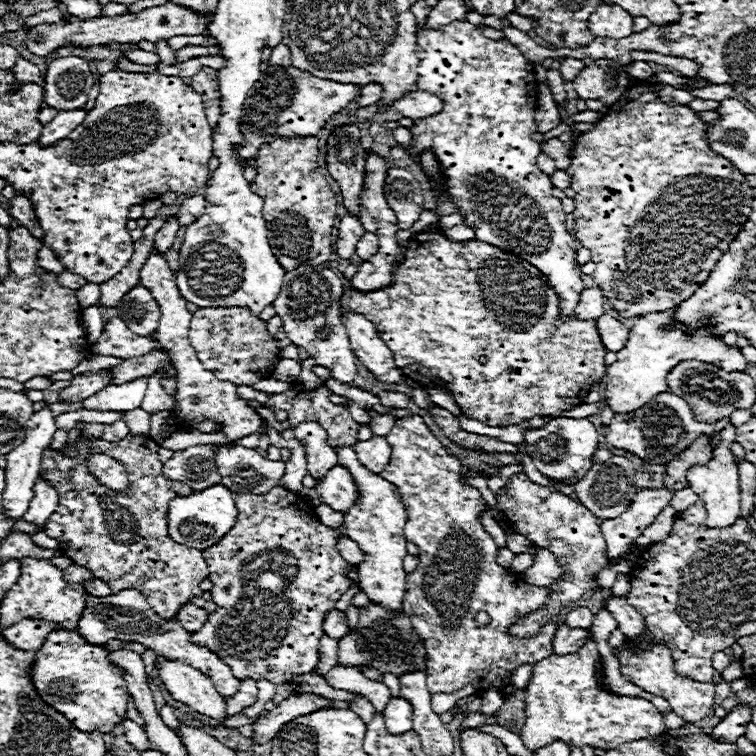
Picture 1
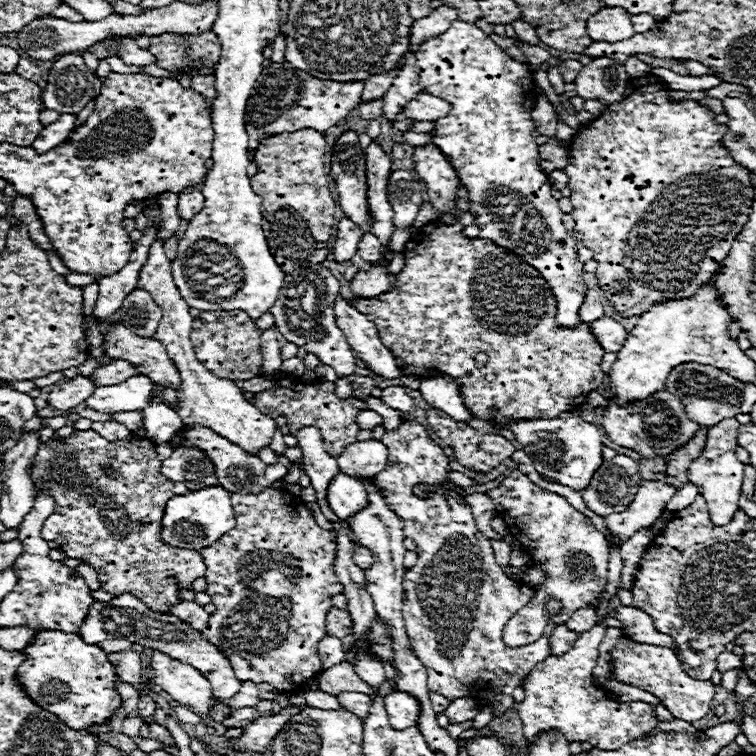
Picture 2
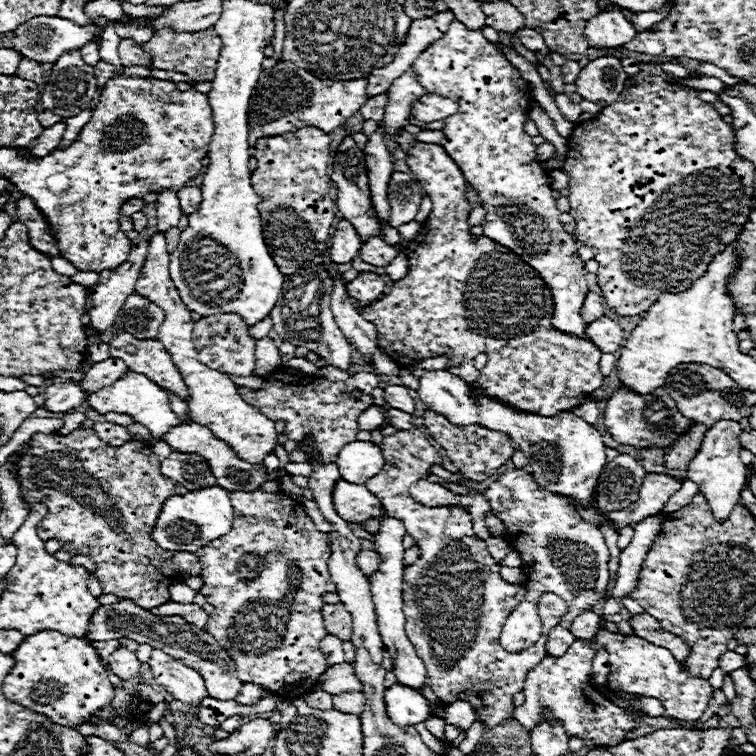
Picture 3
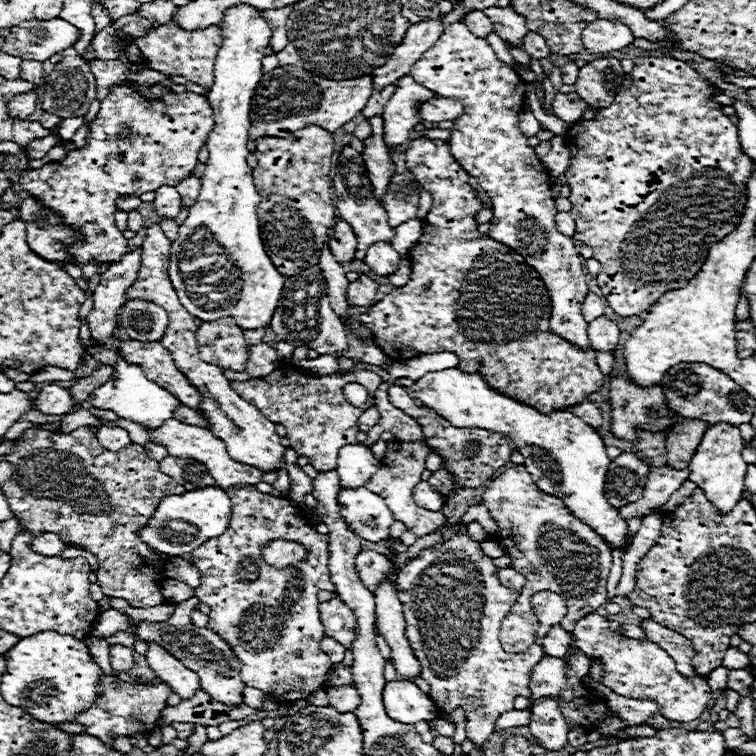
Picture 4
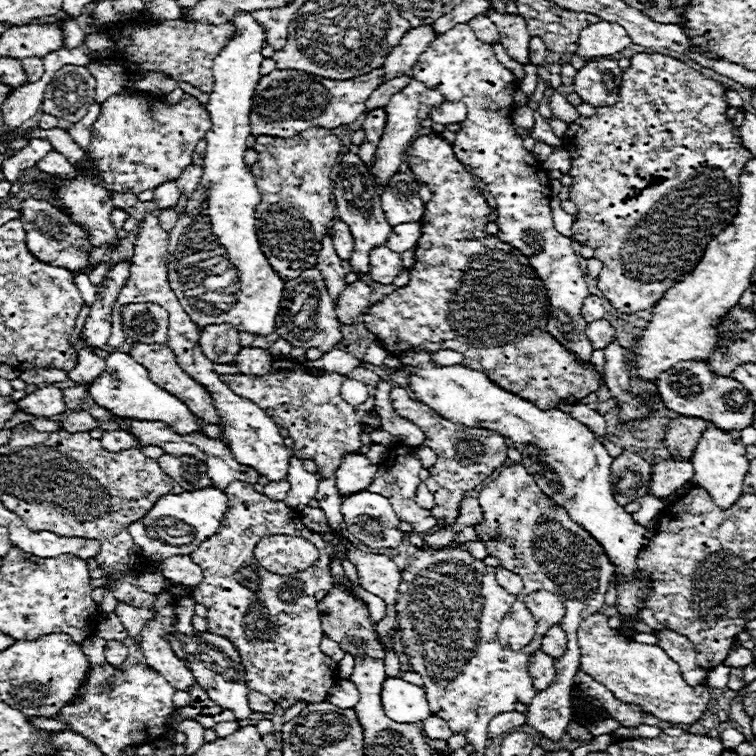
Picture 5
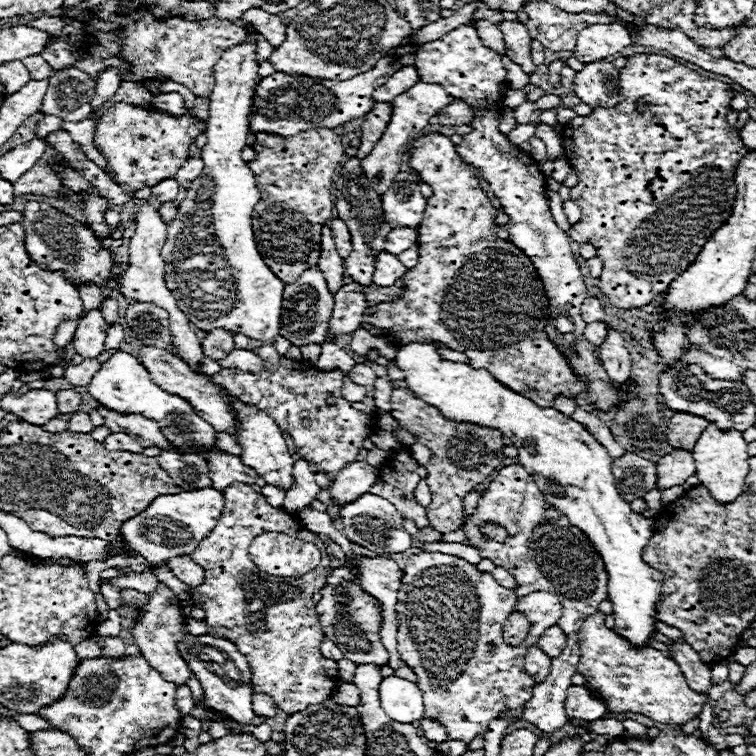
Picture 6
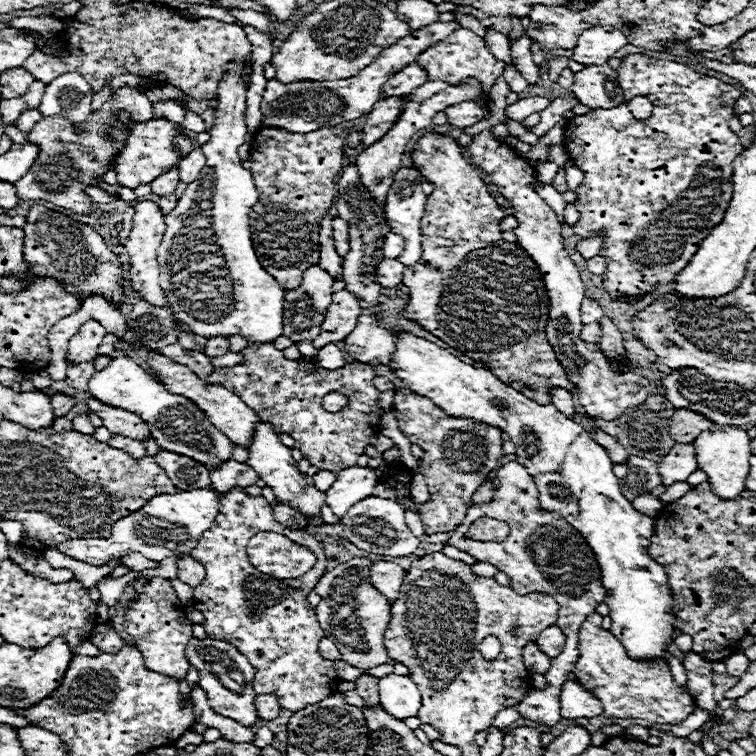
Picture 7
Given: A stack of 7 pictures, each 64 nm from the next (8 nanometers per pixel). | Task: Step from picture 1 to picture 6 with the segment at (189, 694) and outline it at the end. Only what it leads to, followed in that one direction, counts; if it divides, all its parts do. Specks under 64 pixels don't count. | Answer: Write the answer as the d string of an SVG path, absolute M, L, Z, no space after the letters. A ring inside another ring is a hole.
M162 582L158 584L158 590L154 594L148 594L150 602L148 606L142 608L142 620L134 624L132 628L132 636L134 642L138 644L142 656L146 658L146 662L156 668L168 682L174 682L176 686L186 684L186 680L192 676L188 664L184 662L184 658L178 654L178 640L182 640L182 636L188 632L188 628L184 626L184 618L180 614L180 600L176 598L176 594L164 586Z

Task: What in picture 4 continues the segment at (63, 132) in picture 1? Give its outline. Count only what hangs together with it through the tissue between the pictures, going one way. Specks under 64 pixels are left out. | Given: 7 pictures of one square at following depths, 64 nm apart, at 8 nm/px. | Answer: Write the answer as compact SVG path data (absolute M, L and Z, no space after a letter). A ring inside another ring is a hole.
M48 134L48 136L40 138L40 140L32 140L32 144L28 144L28 156L30 156L32 160L40 160L40 158L44 158L44 156L48 154L48 150L54 148L56 144L58 144L58 136L56 136L56 134Z

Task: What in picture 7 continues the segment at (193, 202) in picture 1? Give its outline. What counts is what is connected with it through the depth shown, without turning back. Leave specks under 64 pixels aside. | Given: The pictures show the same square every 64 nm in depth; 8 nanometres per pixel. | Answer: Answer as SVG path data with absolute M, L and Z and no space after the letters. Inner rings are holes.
M200 148L192 150L180 164L178 164L178 176L180 176L180 182L192 182L198 178L200 170L204 168L204 154Z

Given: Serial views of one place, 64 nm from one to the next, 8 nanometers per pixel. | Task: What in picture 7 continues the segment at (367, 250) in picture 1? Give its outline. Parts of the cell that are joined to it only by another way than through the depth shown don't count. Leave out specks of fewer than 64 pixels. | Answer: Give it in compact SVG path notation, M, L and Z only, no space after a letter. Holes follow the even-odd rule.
M384 258L376 268L376 282L382 288L396 288L402 284L402 272L404 264L400 264L396 258Z

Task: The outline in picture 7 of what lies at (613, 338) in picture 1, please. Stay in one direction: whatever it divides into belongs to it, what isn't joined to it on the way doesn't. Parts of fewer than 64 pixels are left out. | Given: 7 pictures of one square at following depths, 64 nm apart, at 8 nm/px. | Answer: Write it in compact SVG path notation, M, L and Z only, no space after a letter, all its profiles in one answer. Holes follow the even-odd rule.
M596 322L596 324L586 324L586 326L582 328L582 332L580 332L580 338L582 338L584 342L598 344L600 338L602 338L602 328L600 328L600 324L598 324L598 322Z

